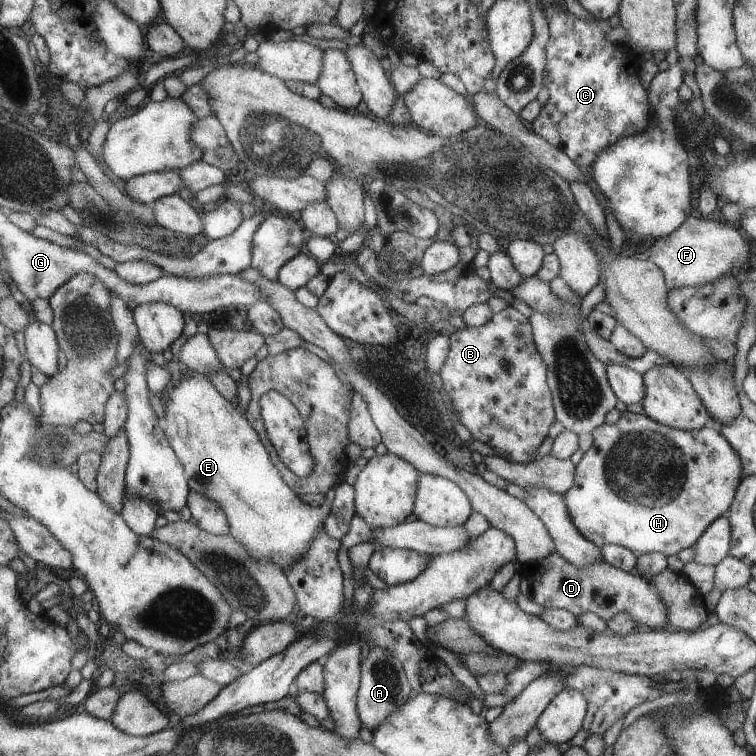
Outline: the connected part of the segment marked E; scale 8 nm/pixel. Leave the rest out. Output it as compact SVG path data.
M198 371L181 373L180 382L170 387L169 398L165 403L165 428L170 446L182 462L191 490L205 494L226 513L229 532L241 542L257 562L262 559L272 561L280 569L289 569L300 557L306 554L309 544L314 540L317 530L322 528L325 518L331 512L334 500L333 489L325 494L319 507L305 503L279 475L266 447L248 419L242 415L238 406L226 400L207 374Z

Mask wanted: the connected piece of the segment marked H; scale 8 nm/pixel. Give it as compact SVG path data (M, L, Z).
M626 410L618 422L604 422L591 435L592 446L575 466L574 484L563 497L576 528L596 546L620 545L639 555L662 553L668 558L692 547L718 517L730 510L743 472L736 451L722 433L706 426L683 431Z

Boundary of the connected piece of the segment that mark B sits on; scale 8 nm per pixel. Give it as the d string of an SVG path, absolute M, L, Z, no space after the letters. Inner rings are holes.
M510 305L497 314L493 314L492 318L482 326L465 326L462 329L457 329L452 335L449 335L449 341L450 352L448 353L448 358L446 359L446 362L444 362L439 373L440 378L443 380L443 390L451 402L452 414L450 414L450 416L454 416L454 418L461 420L462 424L464 424L464 426L470 431L470 434L472 434L473 439L480 441L482 444L491 446L495 450L496 455L500 455L513 463L529 463L533 459L536 459L537 454L539 453L538 448L540 448L540 445L548 436L547 434L548 430L550 430L550 424L556 421L557 418L555 417L555 410L553 407L553 396L547 381L547 366L542 355L536 348L529 318L522 315L520 311Z

